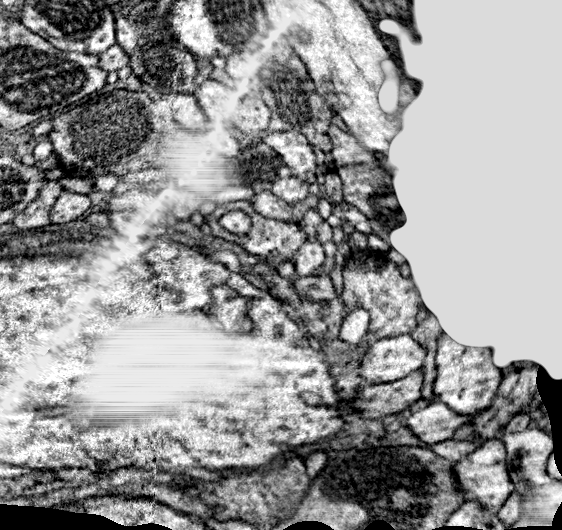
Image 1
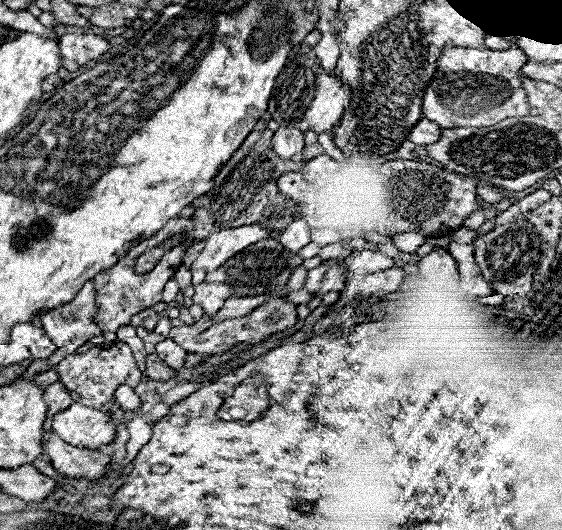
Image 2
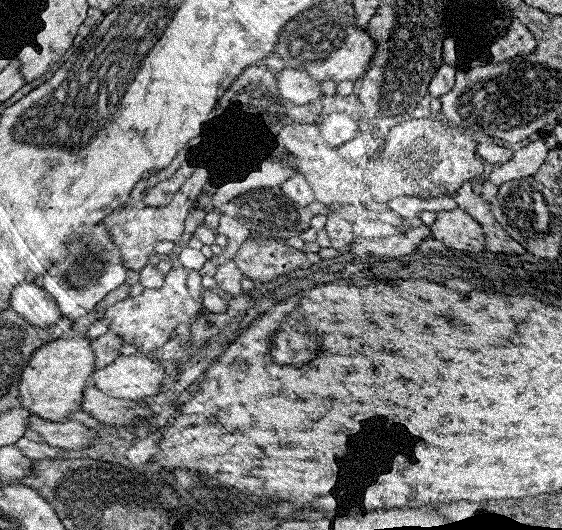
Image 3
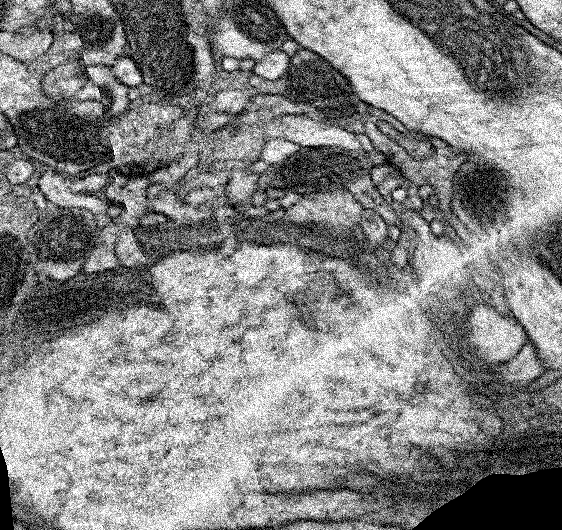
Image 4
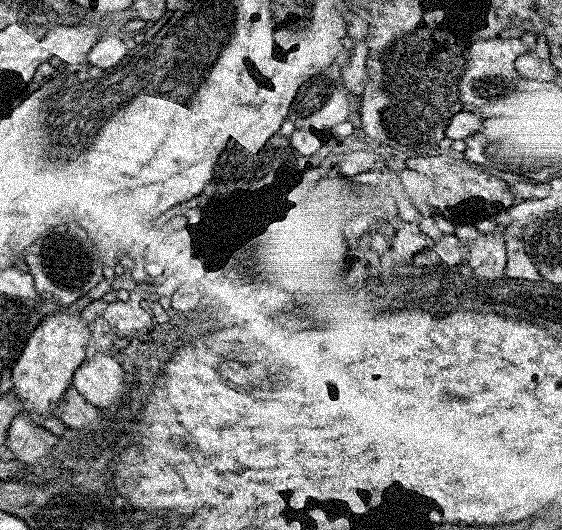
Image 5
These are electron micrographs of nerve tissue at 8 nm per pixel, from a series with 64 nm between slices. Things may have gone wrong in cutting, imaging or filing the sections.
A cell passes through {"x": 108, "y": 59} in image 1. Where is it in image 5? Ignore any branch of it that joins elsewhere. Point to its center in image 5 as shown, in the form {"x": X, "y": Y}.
{"x": 466, "y": 125}

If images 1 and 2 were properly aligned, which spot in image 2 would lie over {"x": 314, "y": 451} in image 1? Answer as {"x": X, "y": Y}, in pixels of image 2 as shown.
{"x": 147, "y": 522}

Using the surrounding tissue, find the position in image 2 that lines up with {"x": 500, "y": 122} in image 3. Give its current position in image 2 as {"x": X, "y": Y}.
{"x": 500, "y": 171}

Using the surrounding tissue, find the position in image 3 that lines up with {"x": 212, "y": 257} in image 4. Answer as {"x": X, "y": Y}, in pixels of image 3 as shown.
{"x": 380, "y": 288}

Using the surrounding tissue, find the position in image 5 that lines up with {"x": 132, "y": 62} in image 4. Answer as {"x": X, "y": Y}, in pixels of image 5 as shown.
{"x": 453, "y": 118}

